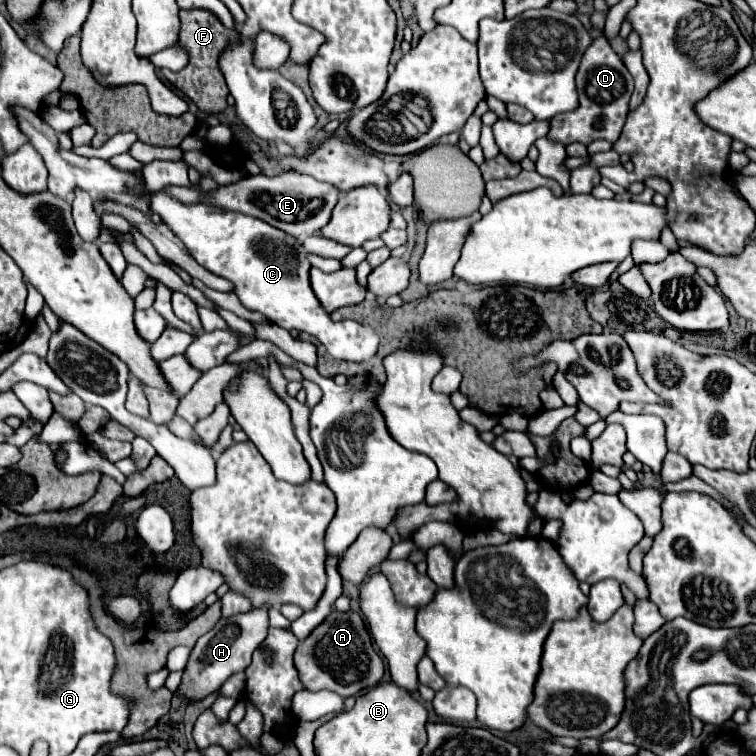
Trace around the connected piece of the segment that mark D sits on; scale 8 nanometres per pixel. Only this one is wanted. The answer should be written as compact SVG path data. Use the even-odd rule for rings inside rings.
M598 36L594 44L588 48L588 52L584 54L578 76L576 76L576 86L578 86L578 96L580 96L578 108L568 114L556 114L552 118L548 138L558 140L562 144L572 144L572 142L590 144L596 138L614 142L622 132L622 126L628 114L628 102L634 90L634 82L626 66L622 64L622 60L618 58L618 54L612 50L606 36Z

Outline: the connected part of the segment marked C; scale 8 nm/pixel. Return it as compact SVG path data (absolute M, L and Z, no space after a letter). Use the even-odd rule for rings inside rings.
M164 190L146 196L150 212L156 212L162 218L162 222L184 242L200 266L236 284L236 296L246 308L262 312L286 330L296 328L316 336L338 360L364 362L376 354L378 336L370 326L356 322L350 322L348 326L346 322L332 324L330 314L320 306L310 288L308 252L300 240L240 212L220 210L218 206L208 206L204 202L184 206L170 194L164 194Z

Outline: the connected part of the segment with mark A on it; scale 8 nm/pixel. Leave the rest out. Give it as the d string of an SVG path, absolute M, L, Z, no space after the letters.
M332 610L330 616L298 644L294 662L308 690L332 690L344 698L376 686L384 676L382 658L376 654L364 618L358 612Z

